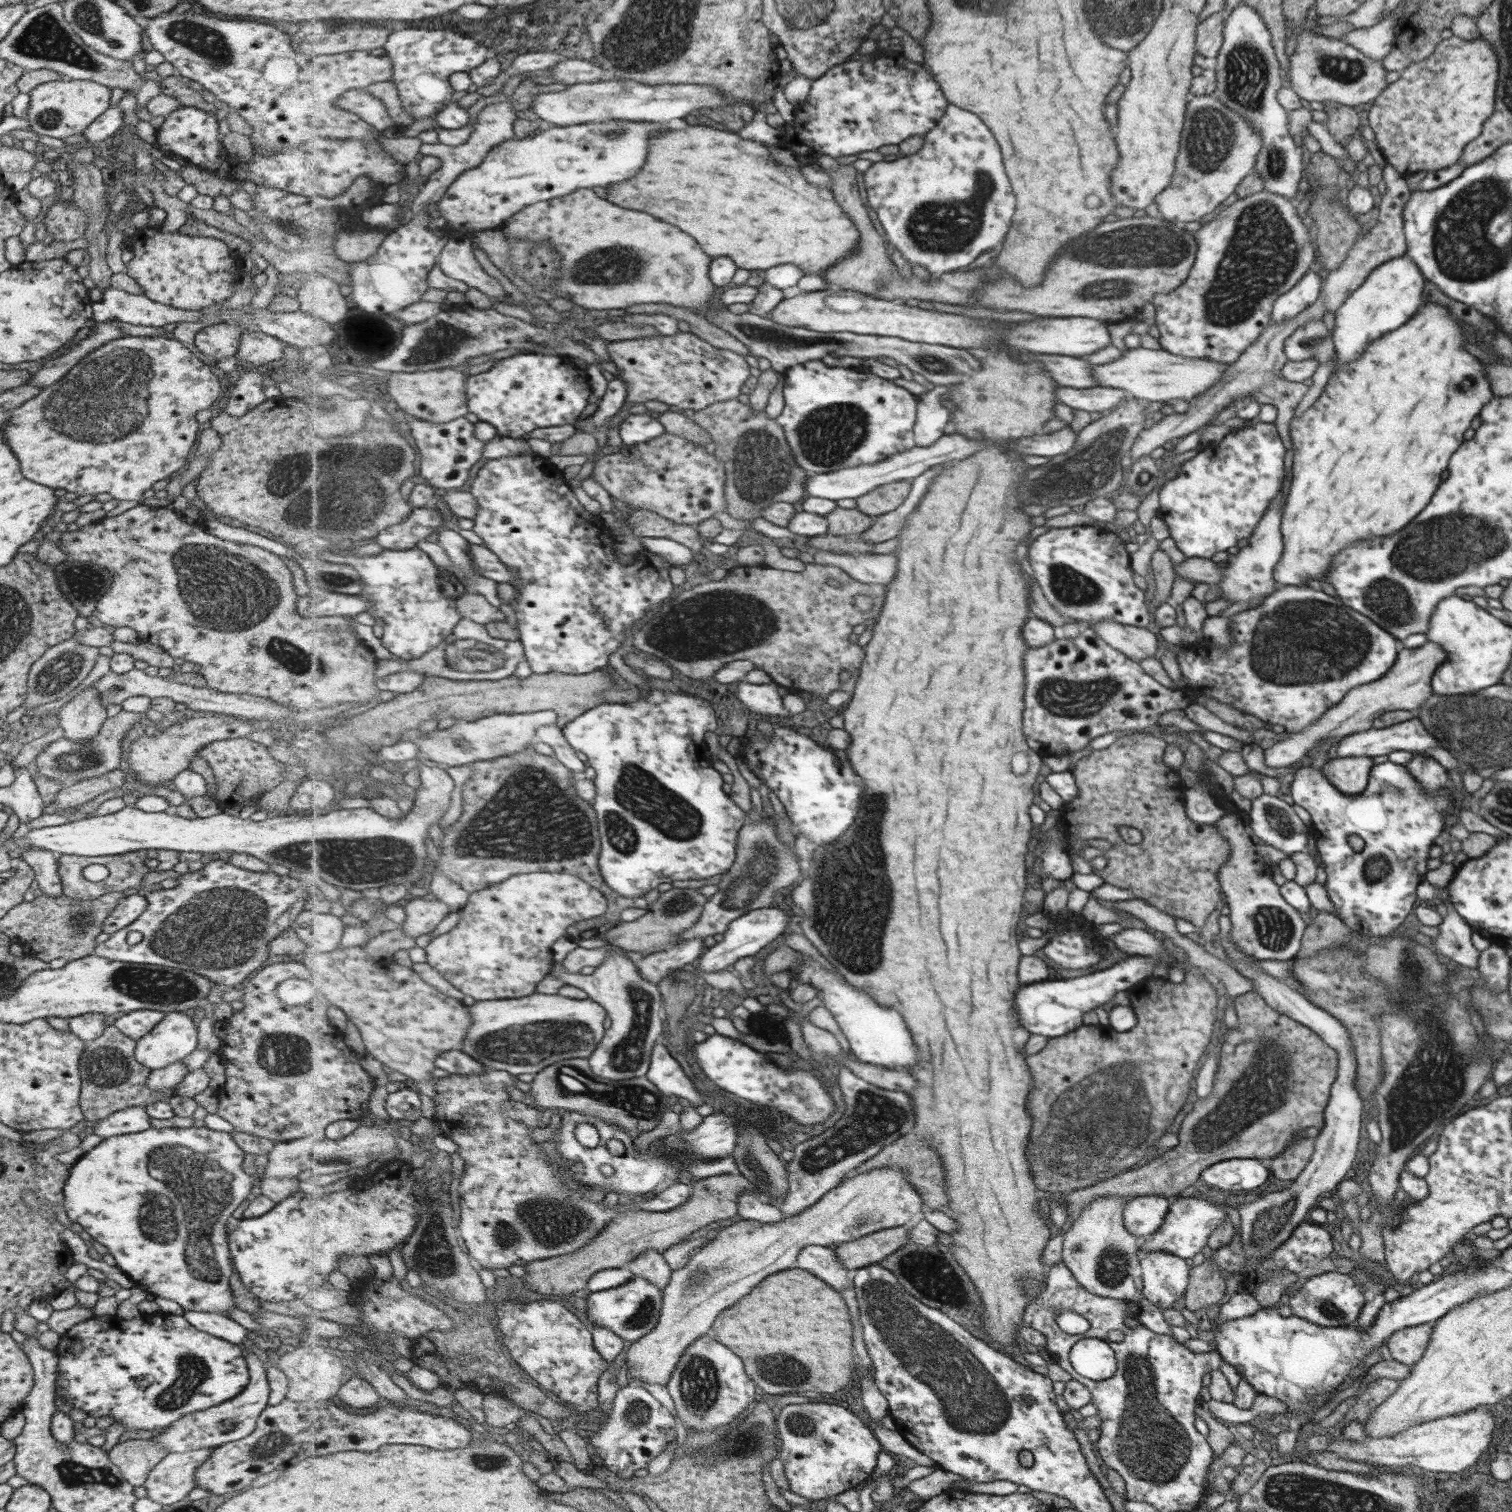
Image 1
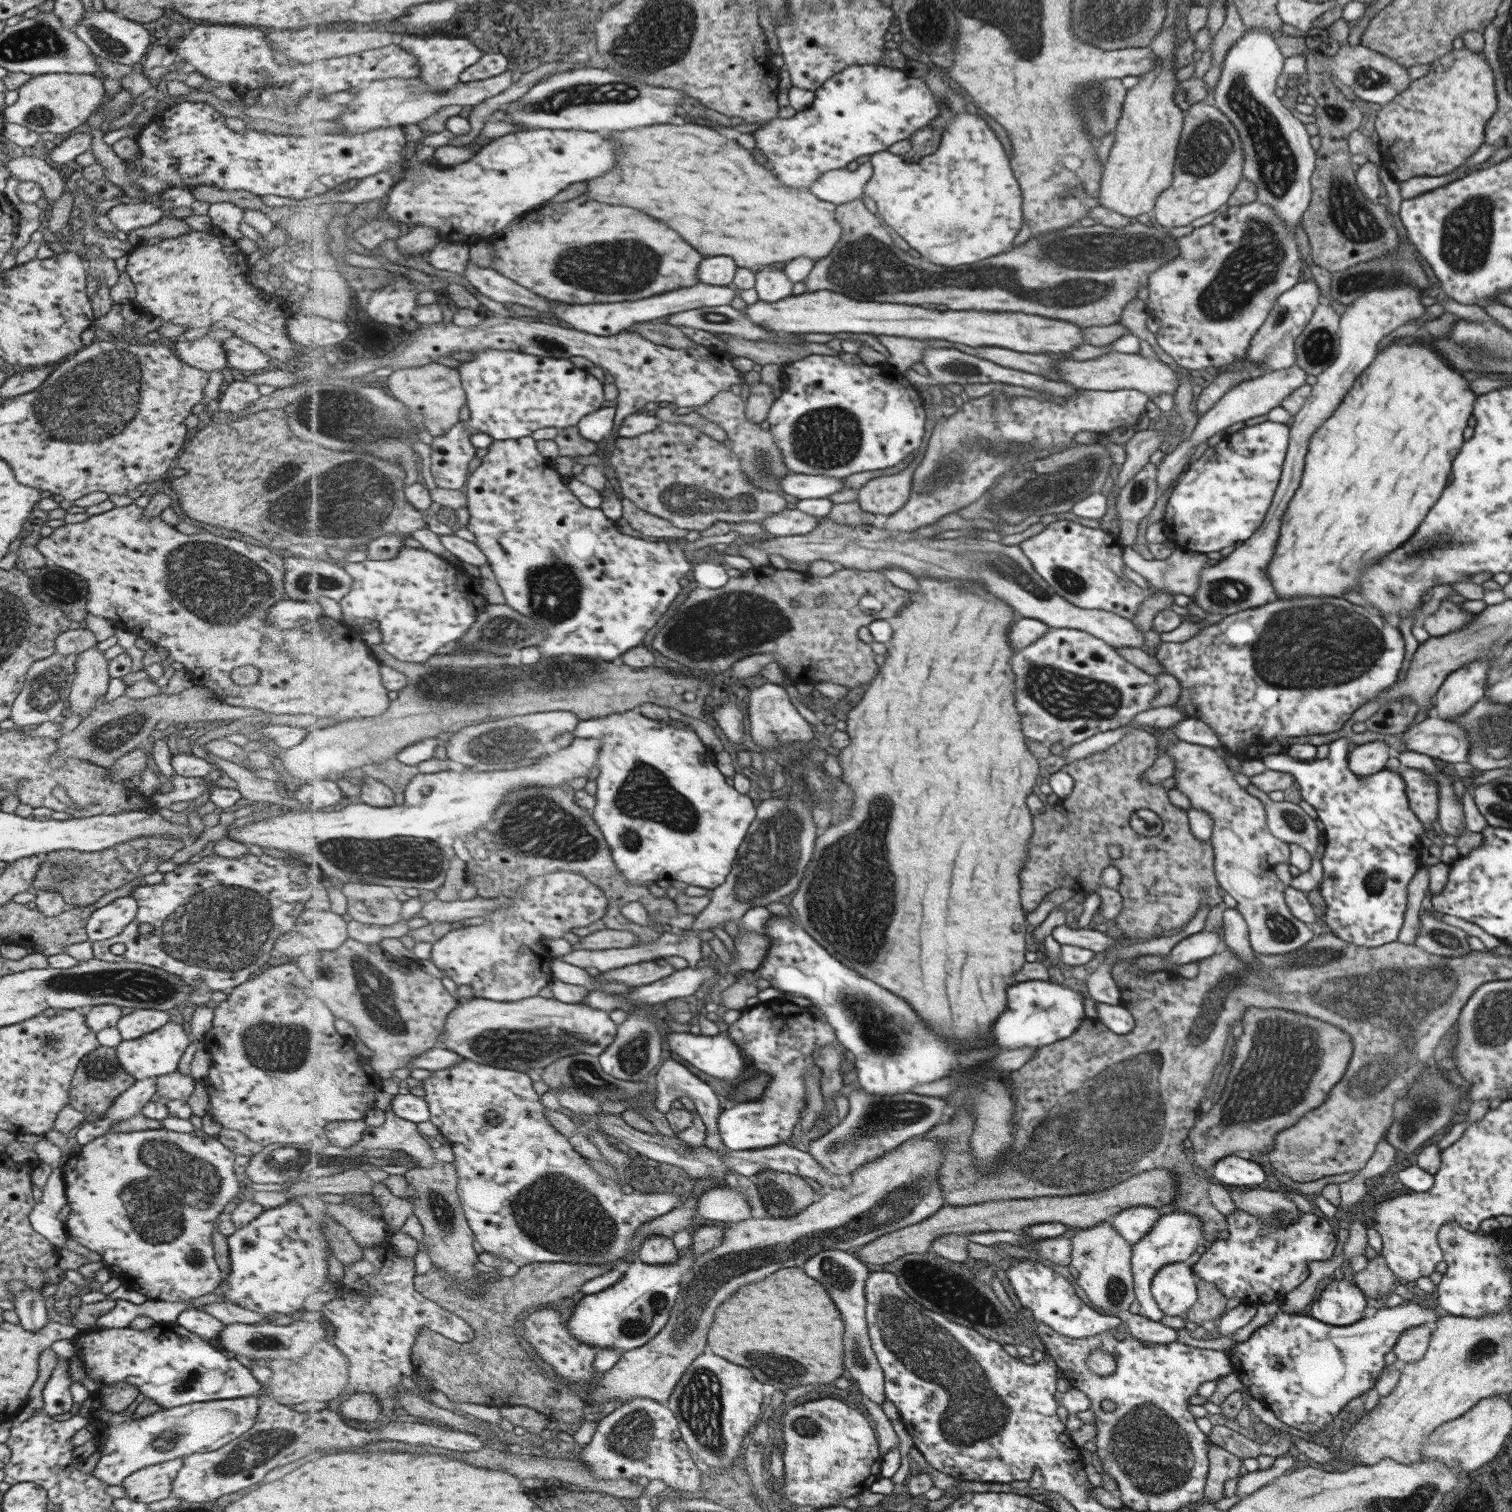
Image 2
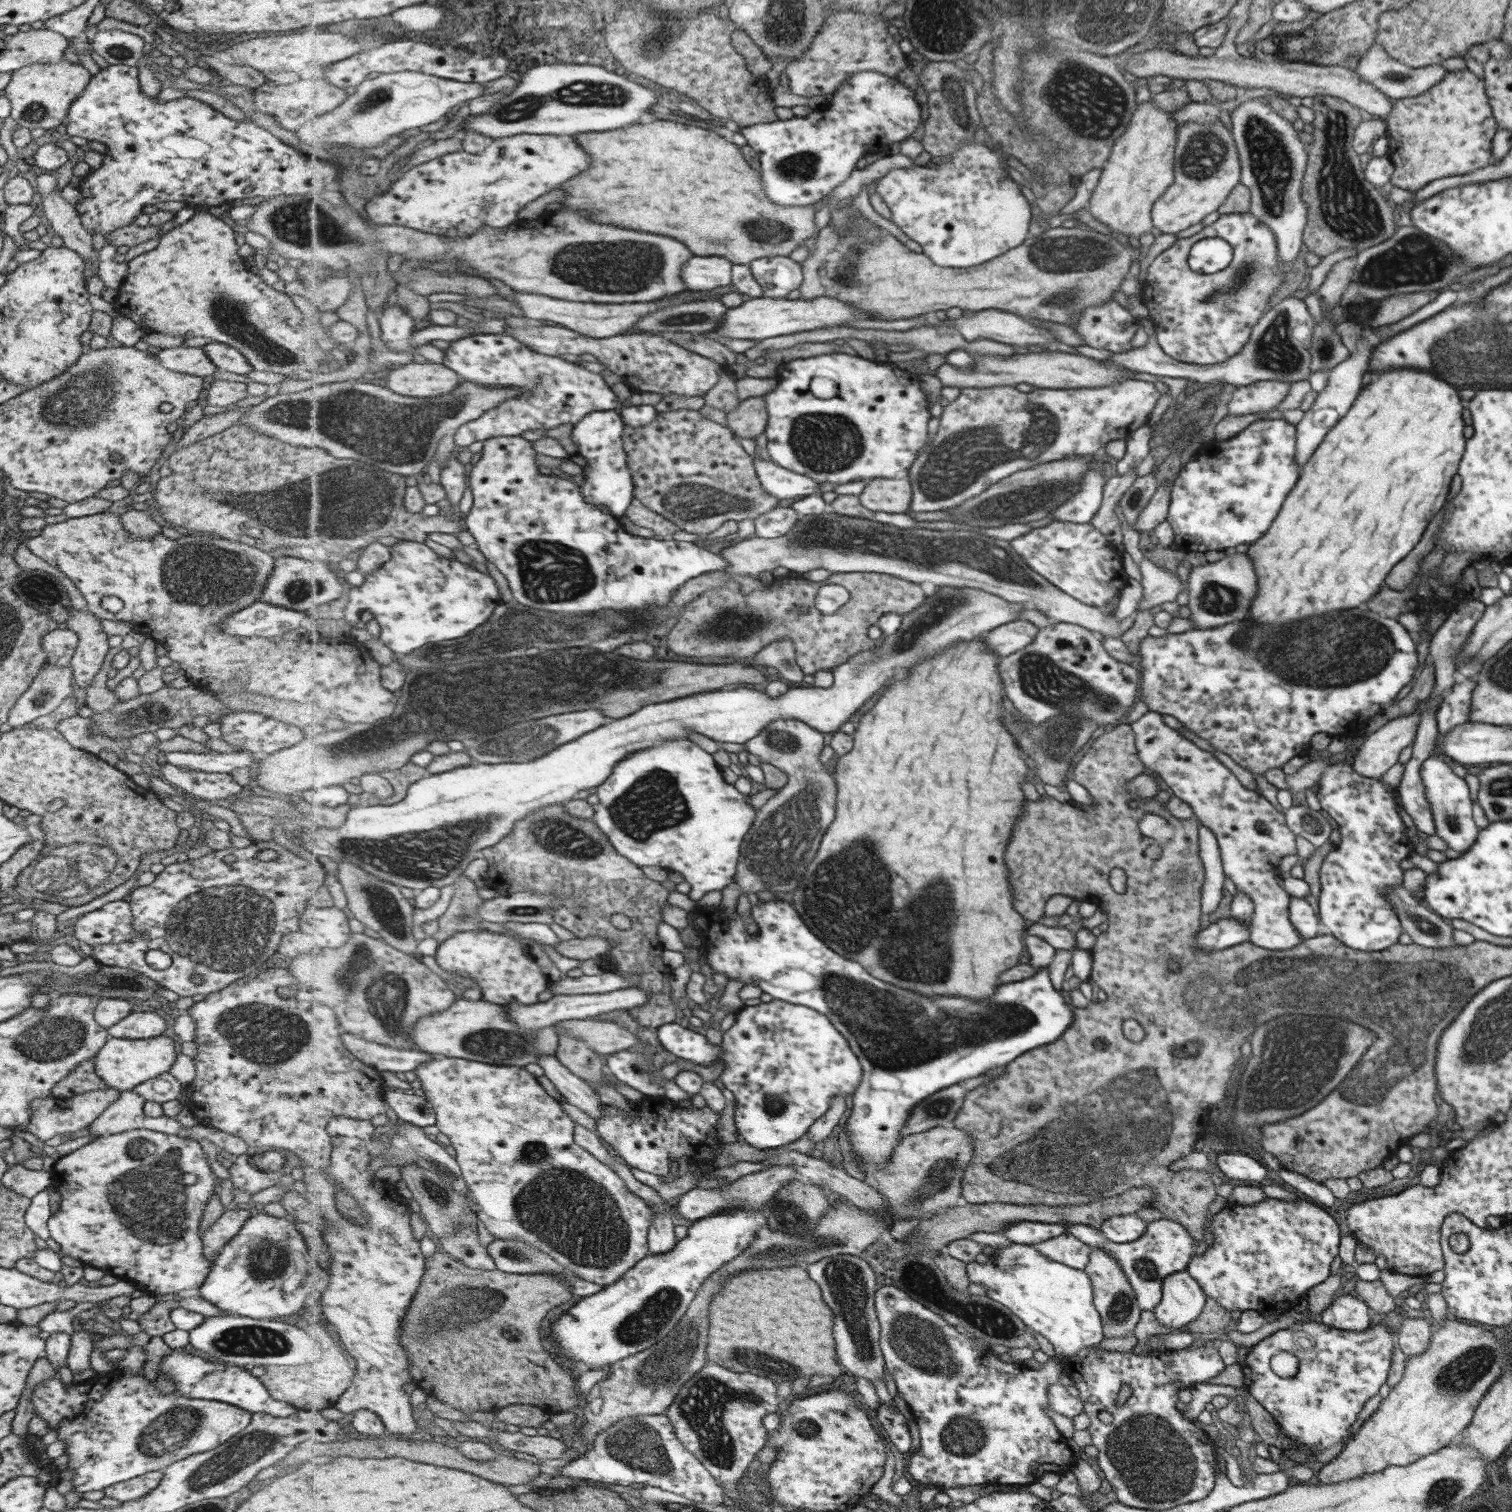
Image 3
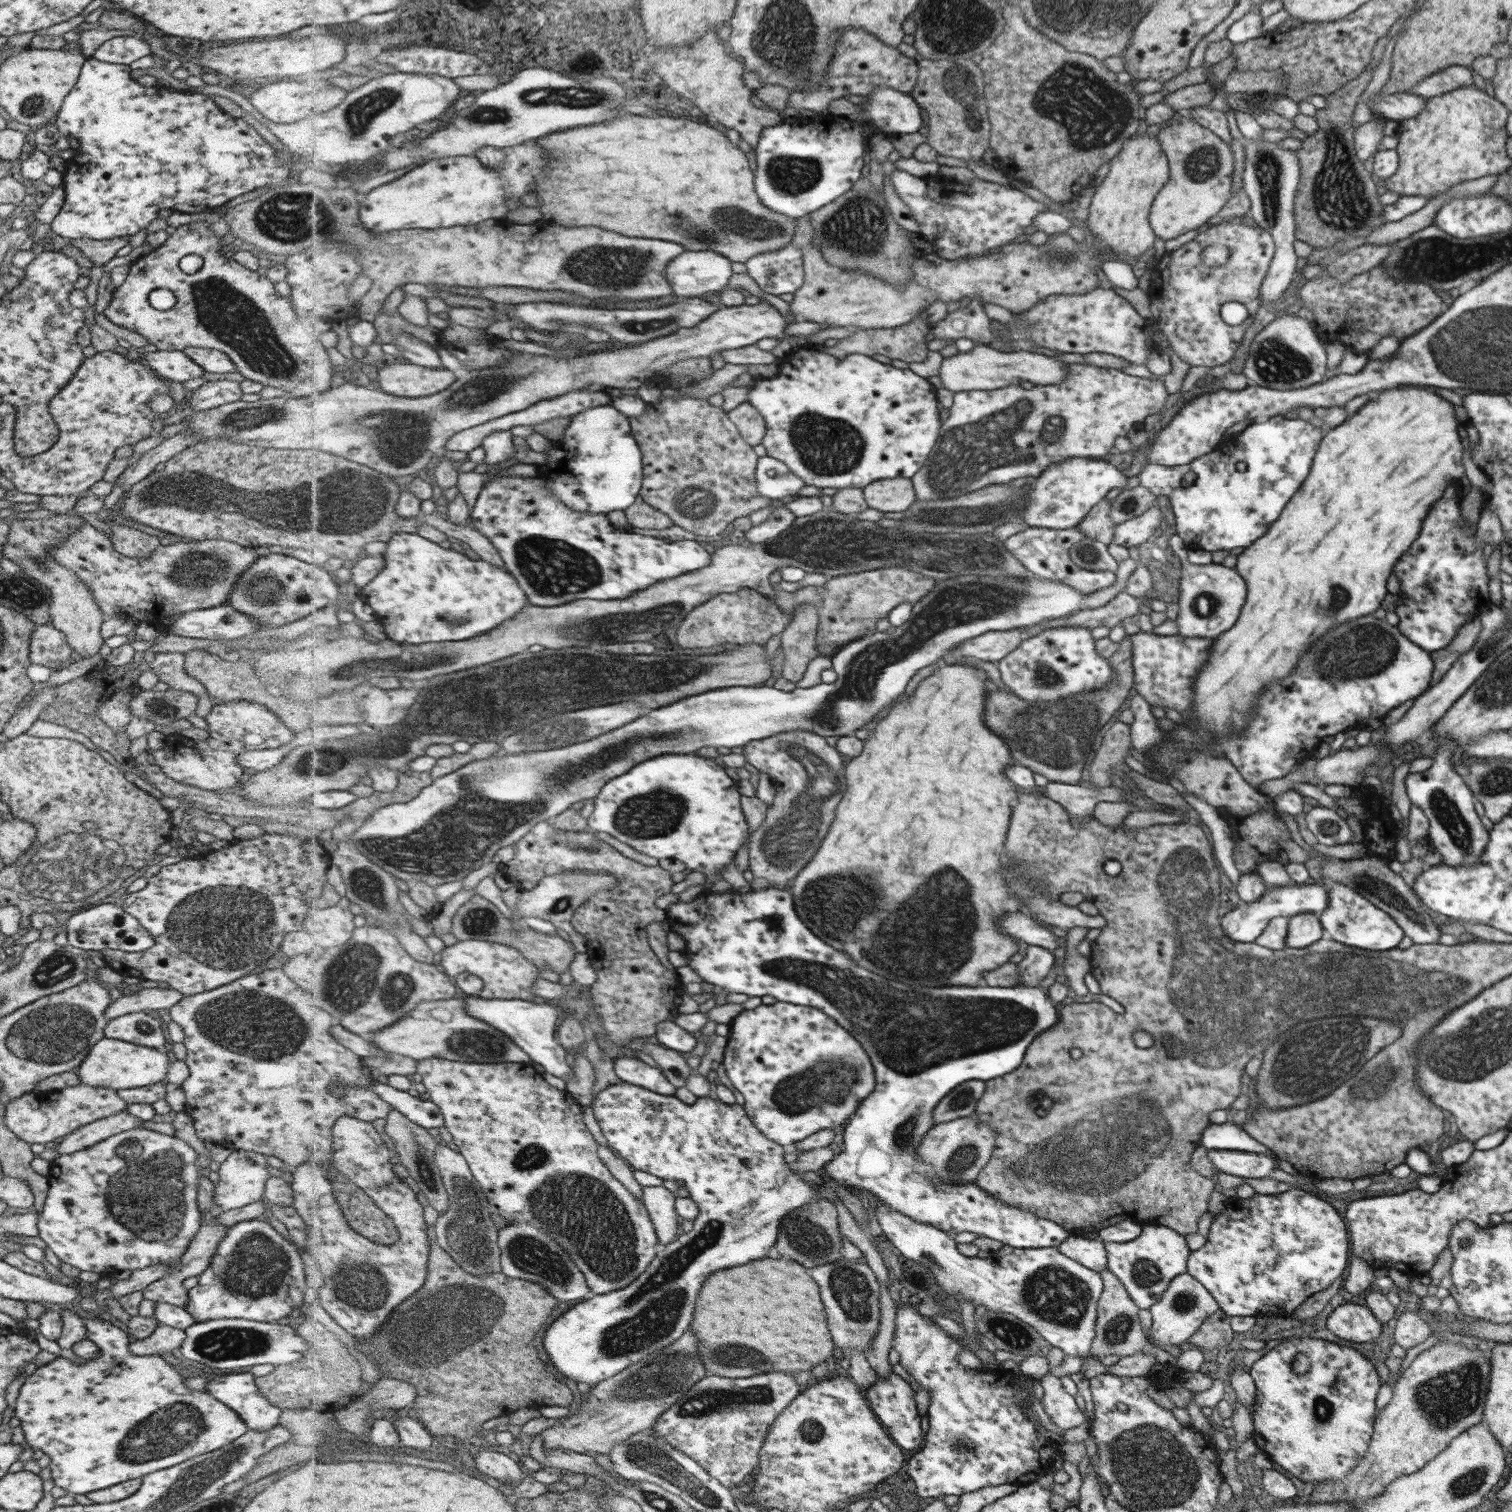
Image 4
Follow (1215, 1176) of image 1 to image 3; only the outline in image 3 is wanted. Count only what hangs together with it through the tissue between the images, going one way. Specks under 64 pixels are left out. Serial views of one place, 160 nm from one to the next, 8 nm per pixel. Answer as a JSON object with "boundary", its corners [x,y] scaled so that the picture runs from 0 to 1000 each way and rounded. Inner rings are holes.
{"boundary":[[[818,761],[817,763],[815,763],[815,762],[806,763],[804,770],[815,780],[835,782],[835,779],[837,778],[837,772],[832,767]]]}

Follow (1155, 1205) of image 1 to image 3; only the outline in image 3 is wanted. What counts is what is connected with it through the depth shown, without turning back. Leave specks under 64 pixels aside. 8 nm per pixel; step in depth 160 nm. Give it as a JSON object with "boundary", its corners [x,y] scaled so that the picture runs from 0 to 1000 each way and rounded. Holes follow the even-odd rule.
{"boundary":[[[751,803],[736,804],[728,809],[729,817],[737,822],[745,822],[754,819],[759,810]]]}

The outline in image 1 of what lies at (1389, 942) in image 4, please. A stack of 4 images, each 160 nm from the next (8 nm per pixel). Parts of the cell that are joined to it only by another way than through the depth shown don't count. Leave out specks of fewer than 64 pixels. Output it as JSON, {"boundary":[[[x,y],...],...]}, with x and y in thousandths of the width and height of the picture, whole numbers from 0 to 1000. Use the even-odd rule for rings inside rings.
{"boundary":[[[868,500],[865,501],[865,505],[856,509],[853,524],[856,530],[863,534],[869,542],[870,558],[878,578],[876,588],[879,596],[882,599],[884,606],[891,611],[896,620],[898,618],[918,619],[930,608],[935,601],[934,598],[937,597],[937,586],[945,576],[943,571],[946,567],[946,560],[955,548],[955,536],[960,533],[960,519],[956,519],[950,525],[944,525],[929,506],[917,503],[907,508],[905,519],[901,524],[892,526],[880,519],[876,510],[866,507],[866,504],[868,503]],[[893,552],[901,554],[903,559],[900,563],[897,563],[892,559],[890,554]]]}

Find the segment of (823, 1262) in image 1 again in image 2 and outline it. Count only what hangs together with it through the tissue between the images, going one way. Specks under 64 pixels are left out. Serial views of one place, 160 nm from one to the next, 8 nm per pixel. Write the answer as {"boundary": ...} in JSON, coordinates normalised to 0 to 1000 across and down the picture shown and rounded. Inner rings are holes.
{"boundary":[[[546,827],[537,831],[533,835],[533,841],[546,849],[549,852],[549,856],[552,857],[552,861],[557,866],[560,872],[560,903],[568,915],[569,921],[575,923],[578,927],[585,929],[587,924],[587,910],[582,901],[581,895],[578,893],[574,873],[574,858],[573,852],[577,841],[567,829],[562,829],[559,827]]]}

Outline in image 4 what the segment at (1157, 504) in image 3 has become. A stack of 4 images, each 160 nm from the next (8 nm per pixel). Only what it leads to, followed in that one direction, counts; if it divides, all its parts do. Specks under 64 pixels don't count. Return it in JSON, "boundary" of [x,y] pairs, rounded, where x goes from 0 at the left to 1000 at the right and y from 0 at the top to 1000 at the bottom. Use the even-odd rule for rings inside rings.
{"boundary":[[[764,333],[757,340],[739,347],[735,359],[743,361],[745,363],[757,360],[767,352],[767,348],[769,342],[769,338]]]}

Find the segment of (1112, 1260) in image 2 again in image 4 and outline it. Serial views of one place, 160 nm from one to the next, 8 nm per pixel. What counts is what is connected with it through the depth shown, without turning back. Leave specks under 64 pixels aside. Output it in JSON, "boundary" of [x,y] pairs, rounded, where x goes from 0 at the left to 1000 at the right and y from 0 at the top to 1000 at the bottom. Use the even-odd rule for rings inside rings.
{"boundary":[[[733,839],[728,841],[731,852],[729,854],[728,860],[726,862],[726,884],[723,886],[722,893],[720,897],[728,899],[733,896],[739,896],[739,897],[749,897],[751,894],[755,894],[757,896],[763,896],[765,900],[768,902],[772,903],[772,904],[778,903],[778,897],[771,894],[766,890],[760,888],[759,884],[755,880],[754,874],[753,874],[753,865],[751,862],[747,857],[744,850],[741,849],[741,846]]]}

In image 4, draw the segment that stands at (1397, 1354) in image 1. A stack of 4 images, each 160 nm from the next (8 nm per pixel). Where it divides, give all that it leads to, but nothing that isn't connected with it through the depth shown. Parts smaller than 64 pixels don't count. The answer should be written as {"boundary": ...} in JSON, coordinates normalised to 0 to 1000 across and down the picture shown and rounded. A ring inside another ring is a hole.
{"boundary":[[[928,868],[924,872],[923,878],[922,878],[922,886],[923,889],[929,892],[943,888],[946,882],[946,879],[944,875],[936,868]]]}

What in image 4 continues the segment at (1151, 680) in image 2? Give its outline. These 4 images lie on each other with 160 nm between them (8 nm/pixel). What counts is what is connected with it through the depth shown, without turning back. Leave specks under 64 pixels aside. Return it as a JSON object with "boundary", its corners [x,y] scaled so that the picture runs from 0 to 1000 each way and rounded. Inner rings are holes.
{"boundary":[[[701,414],[688,417],[677,423],[659,438],[665,455],[681,464],[693,464],[717,457],[733,455],[737,450],[737,442],[725,429],[722,416]]]}

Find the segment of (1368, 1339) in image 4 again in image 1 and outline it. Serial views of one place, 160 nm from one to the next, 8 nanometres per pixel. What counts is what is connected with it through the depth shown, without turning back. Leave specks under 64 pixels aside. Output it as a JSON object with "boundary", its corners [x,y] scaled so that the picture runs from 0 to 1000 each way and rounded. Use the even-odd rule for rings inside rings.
{"boundary":[[[879,839],[872,844],[865,845],[866,846],[862,851],[856,853],[853,858],[853,865],[856,870],[875,878],[891,878],[897,874],[898,869],[902,864],[902,856],[893,843],[884,843],[884,839]]]}

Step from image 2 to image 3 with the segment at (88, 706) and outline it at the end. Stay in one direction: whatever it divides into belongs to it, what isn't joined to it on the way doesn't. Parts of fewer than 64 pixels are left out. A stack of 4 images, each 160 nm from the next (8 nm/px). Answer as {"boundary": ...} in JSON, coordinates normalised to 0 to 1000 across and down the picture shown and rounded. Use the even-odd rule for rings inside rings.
{"boundary":[[[50,403],[46,406],[46,409],[43,411],[44,416],[50,418],[52,420],[52,427],[46,437],[47,443],[48,444],[48,448],[54,456],[58,456],[60,453],[62,448],[65,445],[69,435],[71,433],[71,421],[67,415],[67,409],[63,408],[59,404]]]}

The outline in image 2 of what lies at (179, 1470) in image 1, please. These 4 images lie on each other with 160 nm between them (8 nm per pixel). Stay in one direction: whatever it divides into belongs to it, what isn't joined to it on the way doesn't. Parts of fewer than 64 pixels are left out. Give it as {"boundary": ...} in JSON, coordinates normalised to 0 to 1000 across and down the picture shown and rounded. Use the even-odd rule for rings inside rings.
{"boundary":[[[120,964],[116,964],[93,971],[84,976],[80,983],[87,993],[99,995],[108,992],[114,988],[113,981],[118,971],[120,971],[120,966]]]}

